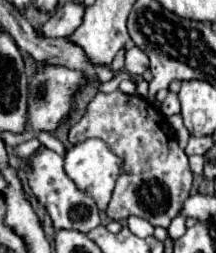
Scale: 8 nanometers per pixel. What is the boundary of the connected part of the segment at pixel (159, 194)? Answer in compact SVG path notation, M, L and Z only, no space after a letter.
M120 91L96 93L82 119L70 127L68 141L78 145L92 137L102 139L122 161L122 173L116 181L106 215L120 223L136 215L150 221L154 227L166 229L190 195L192 171L160 107L140 95L126 95Z

